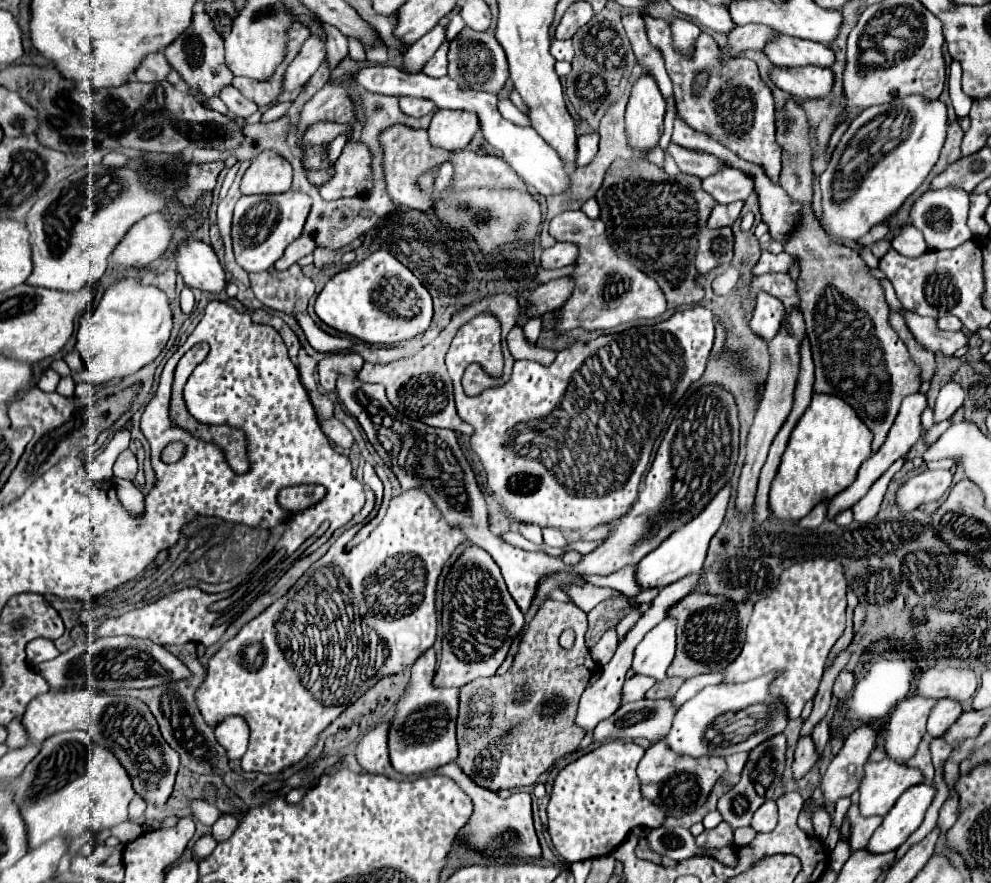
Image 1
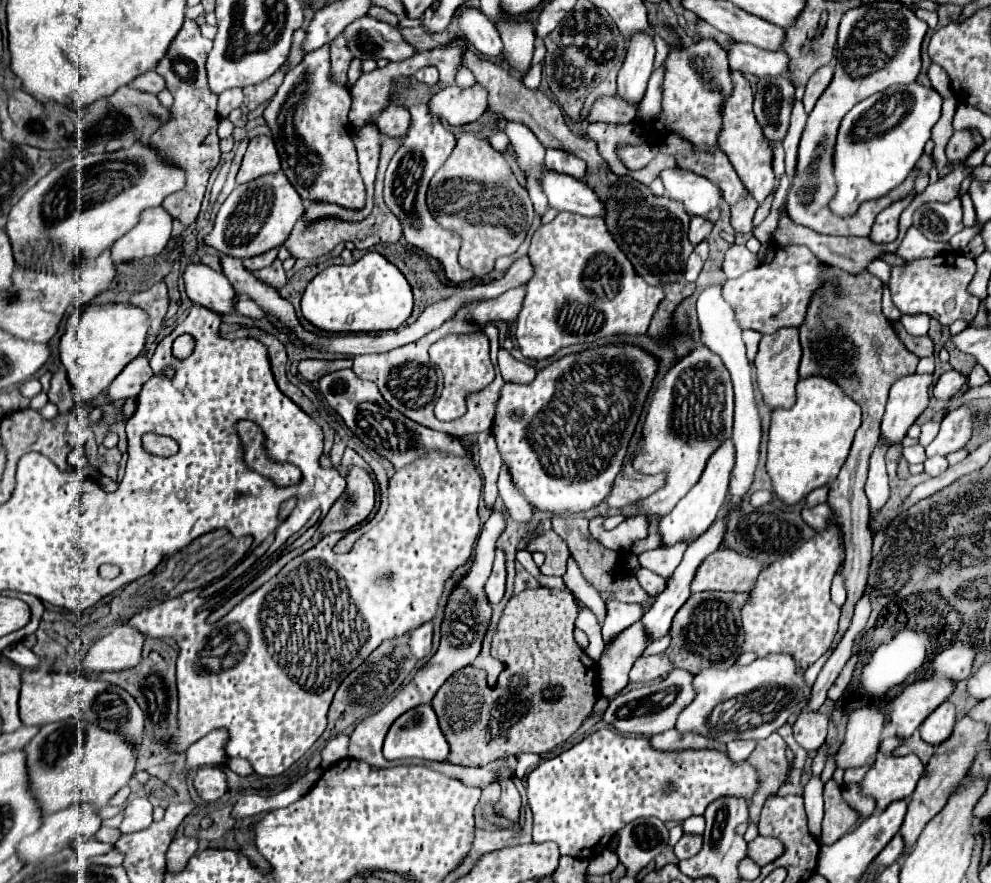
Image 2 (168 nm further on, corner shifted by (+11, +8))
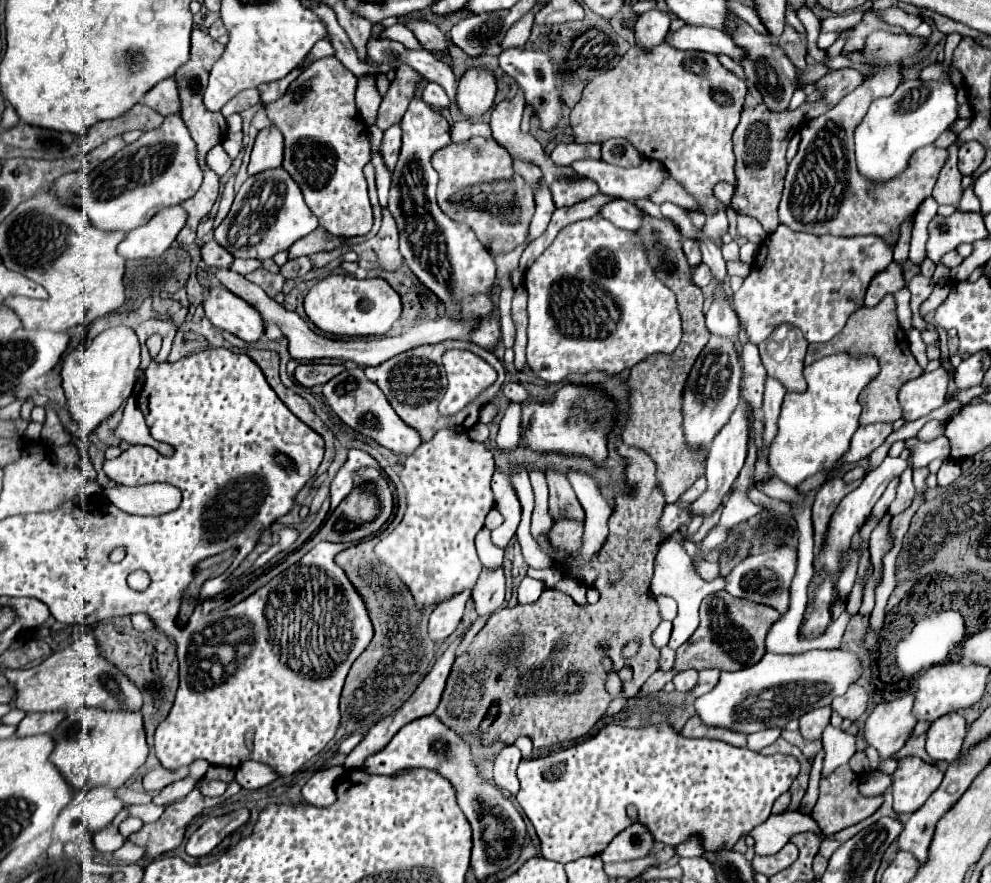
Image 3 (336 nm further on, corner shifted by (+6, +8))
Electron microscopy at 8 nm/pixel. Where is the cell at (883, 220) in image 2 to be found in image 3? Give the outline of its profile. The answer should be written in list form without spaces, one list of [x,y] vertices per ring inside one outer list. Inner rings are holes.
[[[779,224],[773,234],[769,234],[751,266],[751,274],[745,278],[743,286],[733,294],[735,310],[743,322],[747,322],[747,340],[761,344],[779,324],[793,324],[801,328],[809,342],[827,342],[837,336],[853,310],[863,306],[865,290],[871,278],[881,272],[893,260],[895,246],[885,246],[885,238],[877,236],[813,236],[805,232],[793,232],[785,224]]]

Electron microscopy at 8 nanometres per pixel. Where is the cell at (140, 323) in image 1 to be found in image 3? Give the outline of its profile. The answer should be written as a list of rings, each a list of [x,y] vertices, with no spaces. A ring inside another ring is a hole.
[[[115,326],[103,330],[87,346],[75,348],[63,360],[63,390],[73,420],[79,422],[83,434],[91,434],[113,410],[117,410],[131,394],[139,368],[141,344],[133,328]]]

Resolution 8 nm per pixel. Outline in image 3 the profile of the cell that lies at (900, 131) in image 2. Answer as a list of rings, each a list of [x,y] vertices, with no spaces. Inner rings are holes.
[[[923,80],[901,82],[891,96],[873,100],[865,118],[855,128],[857,170],[873,184],[895,178],[909,166],[909,160],[915,154],[915,150],[933,144],[935,138],[941,132],[945,132],[955,120],[957,120],[955,86]]]

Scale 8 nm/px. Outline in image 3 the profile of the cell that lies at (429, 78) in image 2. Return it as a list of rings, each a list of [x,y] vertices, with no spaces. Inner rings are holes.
[[[429,82],[421,94],[423,102],[427,102],[429,106],[449,106],[449,98],[445,94],[445,90],[441,90],[441,86],[437,86],[437,82]]]

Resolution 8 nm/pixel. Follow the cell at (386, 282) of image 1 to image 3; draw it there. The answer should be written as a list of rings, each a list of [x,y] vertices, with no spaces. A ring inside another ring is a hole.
[[[331,274],[319,280],[305,296],[305,314],[309,320],[333,336],[383,336],[395,320],[401,318],[401,296],[383,278],[359,280],[351,274]]]

